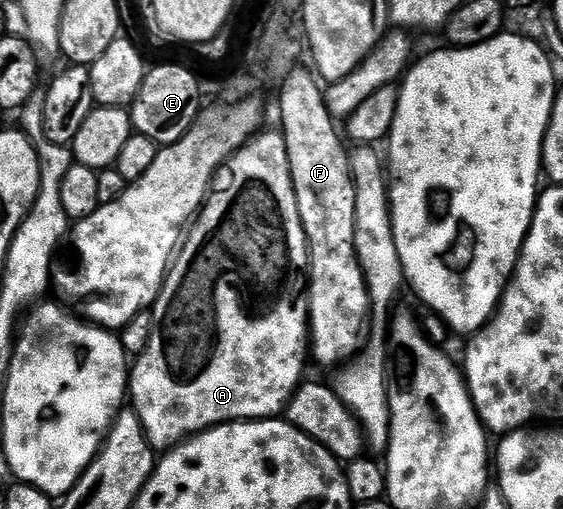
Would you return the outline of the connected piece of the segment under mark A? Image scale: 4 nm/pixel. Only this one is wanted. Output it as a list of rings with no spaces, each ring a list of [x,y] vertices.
[[[259,131],[218,169],[216,187],[207,195],[180,251],[175,255],[167,271],[166,281],[162,283],[160,294],[152,305],[148,346],[143,350],[142,355],[133,361],[129,369],[128,400],[129,403],[134,403],[131,404],[132,411],[137,414],[142,424],[142,431],[146,433],[146,441],[151,448],[173,449],[187,438],[193,438],[198,433],[205,432],[207,428],[216,428],[220,424],[274,418],[289,405],[291,396],[297,392],[299,383],[303,379],[302,343],[307,343],[310,326],[309,267],[310,254],[306,246],[304,226],[300,222],[300,210],[296,206],[294,183],[290,177],[290,163],[286,153],[286,140],[282,137],[281,131]]]

